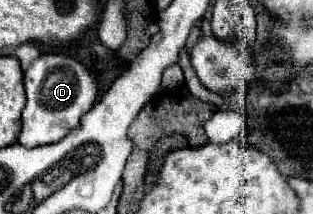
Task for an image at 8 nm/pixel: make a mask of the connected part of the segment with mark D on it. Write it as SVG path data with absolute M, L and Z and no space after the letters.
M43 54L25 72L27 104L21 114L17 142L25 148L55 144L81 126L81 116L91 110L97 98L97 80L77 60L63 54Z

